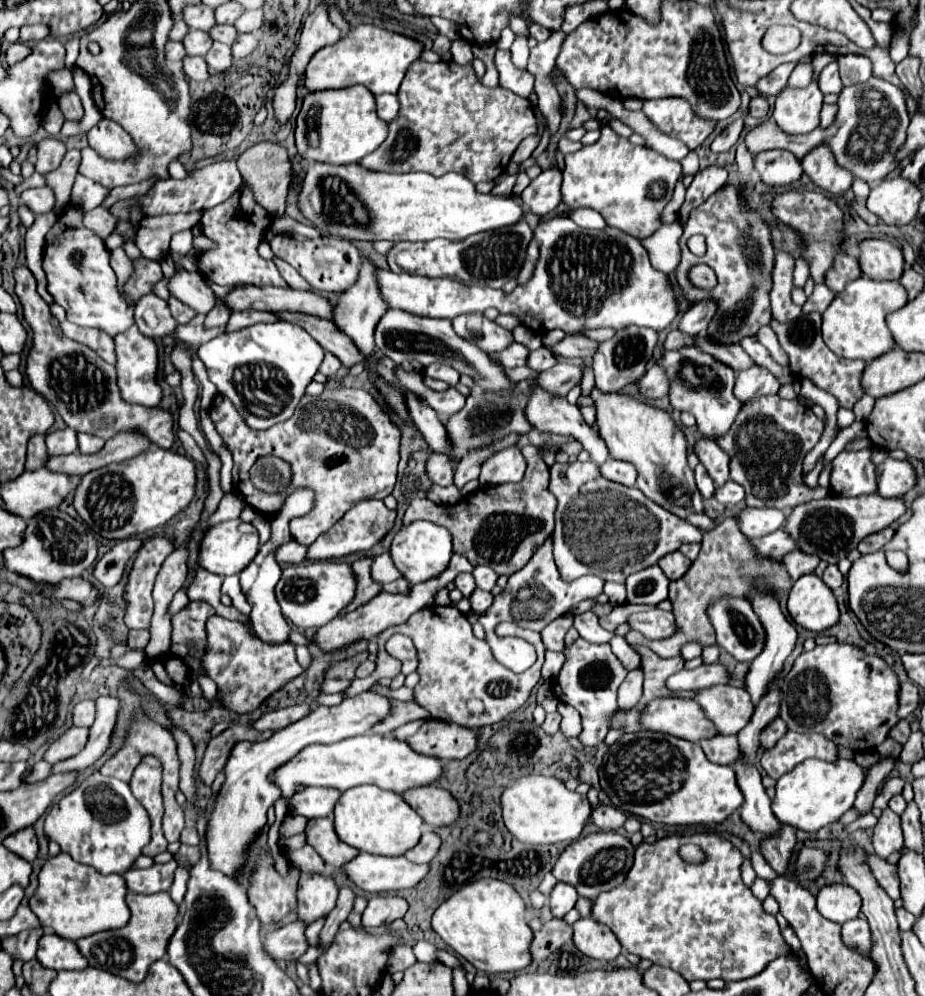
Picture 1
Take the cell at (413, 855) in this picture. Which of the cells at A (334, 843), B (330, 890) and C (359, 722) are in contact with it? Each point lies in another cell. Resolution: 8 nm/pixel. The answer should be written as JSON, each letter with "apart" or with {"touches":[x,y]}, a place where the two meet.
{"A":"apart","B":"apart","C":"apart"}

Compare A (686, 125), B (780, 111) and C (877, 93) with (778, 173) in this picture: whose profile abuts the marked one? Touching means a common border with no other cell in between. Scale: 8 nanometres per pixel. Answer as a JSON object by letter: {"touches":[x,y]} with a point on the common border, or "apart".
{"A":"apart","B":"apart","C":{"touches":[782,149]}}

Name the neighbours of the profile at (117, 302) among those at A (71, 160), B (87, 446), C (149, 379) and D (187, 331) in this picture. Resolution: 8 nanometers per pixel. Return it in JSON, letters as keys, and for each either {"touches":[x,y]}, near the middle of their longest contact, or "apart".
{"A":{"touches":[71,194]},"B":"apart","C":{"touches":[124,330]},"D":"apart"}

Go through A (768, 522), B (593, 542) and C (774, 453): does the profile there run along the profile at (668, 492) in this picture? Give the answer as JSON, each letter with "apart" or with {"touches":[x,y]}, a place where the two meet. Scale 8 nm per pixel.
{"A":"apart","B":{"touches":[658,504]},"C":"apart"}

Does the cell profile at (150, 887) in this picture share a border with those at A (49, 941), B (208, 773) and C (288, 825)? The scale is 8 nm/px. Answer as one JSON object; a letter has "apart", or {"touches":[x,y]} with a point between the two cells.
{"A":"apart","B":"apart","C":"apart"}

